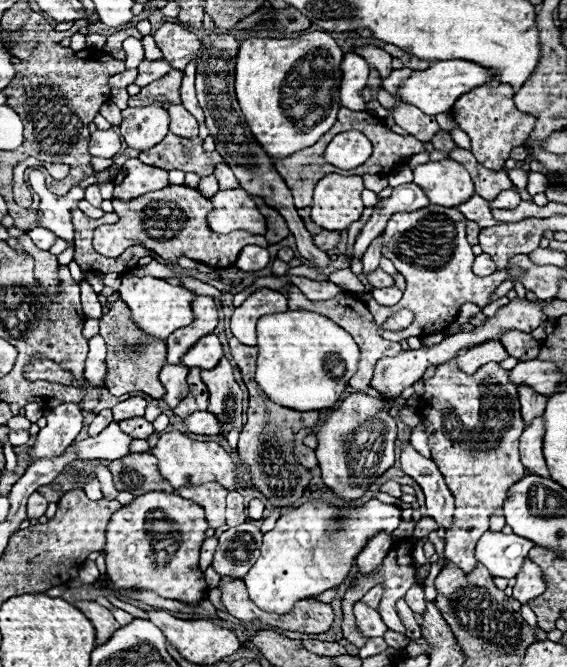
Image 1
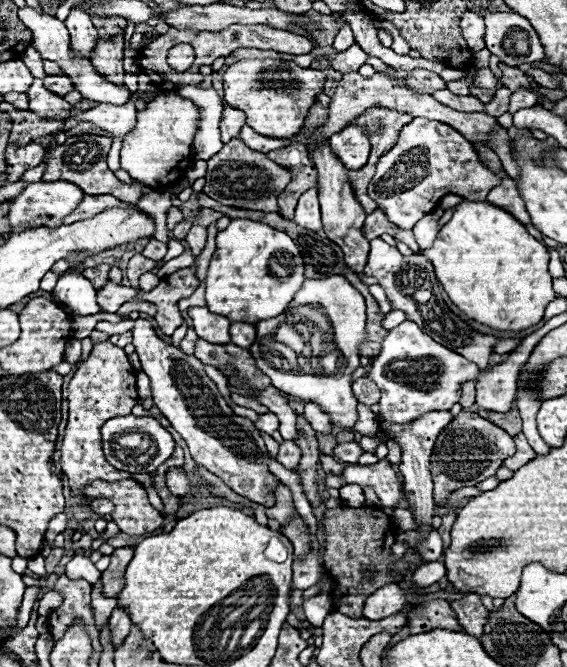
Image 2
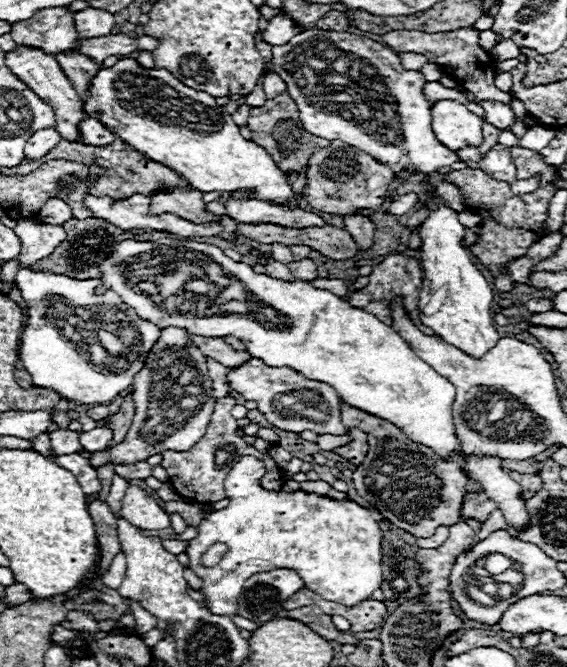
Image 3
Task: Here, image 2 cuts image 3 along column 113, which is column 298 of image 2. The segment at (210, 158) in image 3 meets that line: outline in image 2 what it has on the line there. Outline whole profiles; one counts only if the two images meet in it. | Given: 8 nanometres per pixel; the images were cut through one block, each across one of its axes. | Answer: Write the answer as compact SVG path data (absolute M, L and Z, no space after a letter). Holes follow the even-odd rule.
M238 60L224 72L224 100L232 108L246 112L246 124L270 138L290 138L304 126L314 96L324 86L324 72L300 68L288 60Z

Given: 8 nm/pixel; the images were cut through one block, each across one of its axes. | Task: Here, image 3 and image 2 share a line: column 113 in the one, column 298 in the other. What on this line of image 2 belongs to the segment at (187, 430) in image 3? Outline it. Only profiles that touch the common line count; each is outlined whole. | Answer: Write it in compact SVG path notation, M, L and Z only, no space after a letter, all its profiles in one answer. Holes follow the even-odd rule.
M284 440L284 442L280 444L276 462L280 462L280 464L282 464L284 468L288 468L288 470L294 470L294 468L298 466L298 462L300 462L300 456L302 456L302 452L300 452L300 448L296 446L296 442Z

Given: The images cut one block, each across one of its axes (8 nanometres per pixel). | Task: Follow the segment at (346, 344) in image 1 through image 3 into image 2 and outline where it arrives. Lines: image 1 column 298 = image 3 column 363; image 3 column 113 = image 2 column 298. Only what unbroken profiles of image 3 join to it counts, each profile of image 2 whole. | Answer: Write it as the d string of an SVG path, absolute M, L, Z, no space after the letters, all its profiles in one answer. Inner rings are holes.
M236 218L226 230L220 230L216 236L216 252L210 258L208 276L206 276L206 306L210 312L226 316L230 322L248 322L256 324L258 320L268 320L286 310L294 294L304 282L304 268L298 244L284 232L270 228L268 224ZM292 254L296 258L294 272L286 278L276 276L270 270L270 262Z

